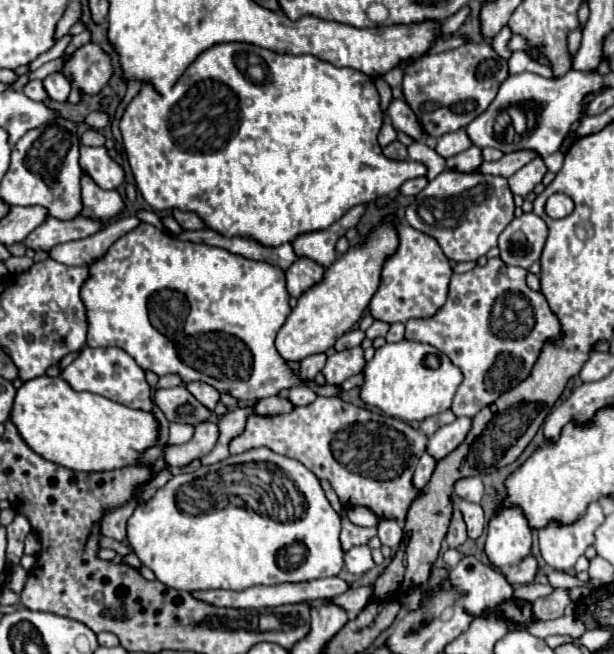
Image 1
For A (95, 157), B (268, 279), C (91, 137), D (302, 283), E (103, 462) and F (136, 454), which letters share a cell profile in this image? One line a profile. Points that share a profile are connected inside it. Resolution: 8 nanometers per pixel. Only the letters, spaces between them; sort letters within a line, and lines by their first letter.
A
B
C
D
E F

